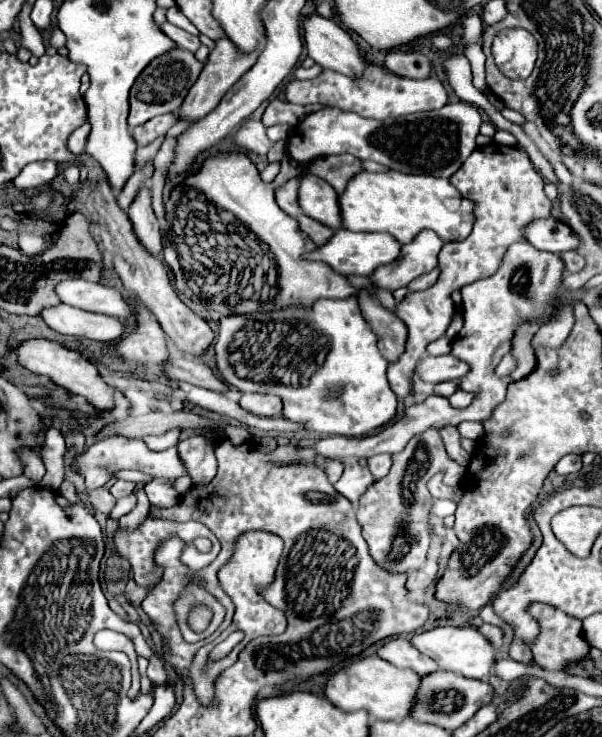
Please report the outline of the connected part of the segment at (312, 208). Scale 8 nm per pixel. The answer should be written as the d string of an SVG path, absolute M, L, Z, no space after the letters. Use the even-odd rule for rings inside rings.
M309 173L301 175L301 187L299 187L299 205L305 215L321 221L323 225L331 229L341 229L341 207L339 207L339 195L333 191L329 183L323 179L317 179Z

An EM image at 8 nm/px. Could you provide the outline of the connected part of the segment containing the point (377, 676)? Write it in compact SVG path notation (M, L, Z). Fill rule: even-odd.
M373 655L363 657L355 661L351 667L337 671L327 687L325 697L343 711L357 711L367 709L371 717L381 721L401 721L411 715L417 699L417 691L421 685L421 677L411 669L399 669L391 663L385 663L385 659Z

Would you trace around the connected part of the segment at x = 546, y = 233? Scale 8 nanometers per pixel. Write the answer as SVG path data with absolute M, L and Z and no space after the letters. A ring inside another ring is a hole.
M553 217L531 223L525 229L525 239L537 249L557 255L561 255L563 251L575 251L581 245L579 237L563 221L557 221Z

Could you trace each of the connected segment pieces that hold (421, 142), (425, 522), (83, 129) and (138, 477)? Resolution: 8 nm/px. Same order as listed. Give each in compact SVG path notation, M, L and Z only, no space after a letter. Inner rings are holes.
M463 101L447 103L443 109L435 111L411 113L381 121L365 119L337 107L325 107L307 115L297 127L293 127L287 139L287 155L301 165L307 165L323 155L351 153L363 161L371 159L401 173L423 173L449 179L477 149L475 137L479 135L479 127L479 109Z
M425 431L415 435L401 453L393 455L391 471L381 481L375 481L359 499L357 519L363 527L363 537L373 559L387 571L409 573L425 563L431 545L429 511L433 503L427 481L435 473L451 477L451 487L459 487L467 479L467 467L449 459L439 431Z
M85 123L85 125L81 125L71 137L67 140L67 148L73 154L81 154L84 152L85 143L87 143L87 137L89 137L89 129L91 129L91 125L89 123Z
M119 471L115 477L117 477L117 479L135 481L135 483L139 483L139 481L145 481L145 483L149 483L149 481L151 481L151 475L145 475L145 473L141 473L141 471Z

